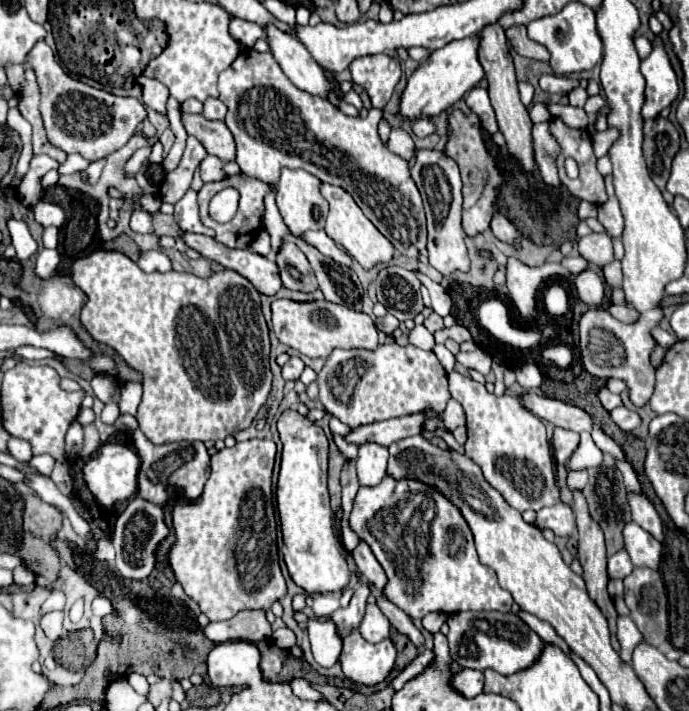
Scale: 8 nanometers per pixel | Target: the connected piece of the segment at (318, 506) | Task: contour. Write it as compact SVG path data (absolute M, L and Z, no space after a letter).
M284 410L278 418L282 440L282 466L276 488L278 516L282 526L282 556L294 584L306 592L342 592L348 586L350 570L340 552L332 526L330 494L326 486L329 440L322 428L308 422L296 410Z

